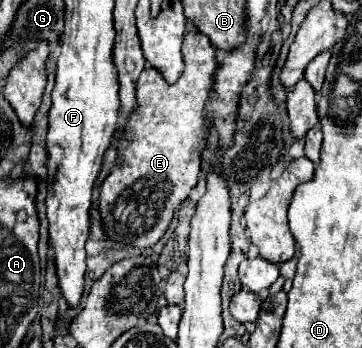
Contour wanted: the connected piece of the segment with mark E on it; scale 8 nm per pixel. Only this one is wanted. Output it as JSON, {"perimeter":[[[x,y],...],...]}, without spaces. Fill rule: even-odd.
{"perimeter":[[[196,27],[184,35],[182,55],[186,67],[176,83],[168,83],[154,67],[146,67],[138,77],[138,109],[120,141],[122,165],[100,187],[98,205],[104,231],[114,243],[140,249],[152,247],[166,233],[174,211],[198,181],[202,149],[210,127],[206,103],[212,95],[218,63],[210,39],[200,35]]]}

